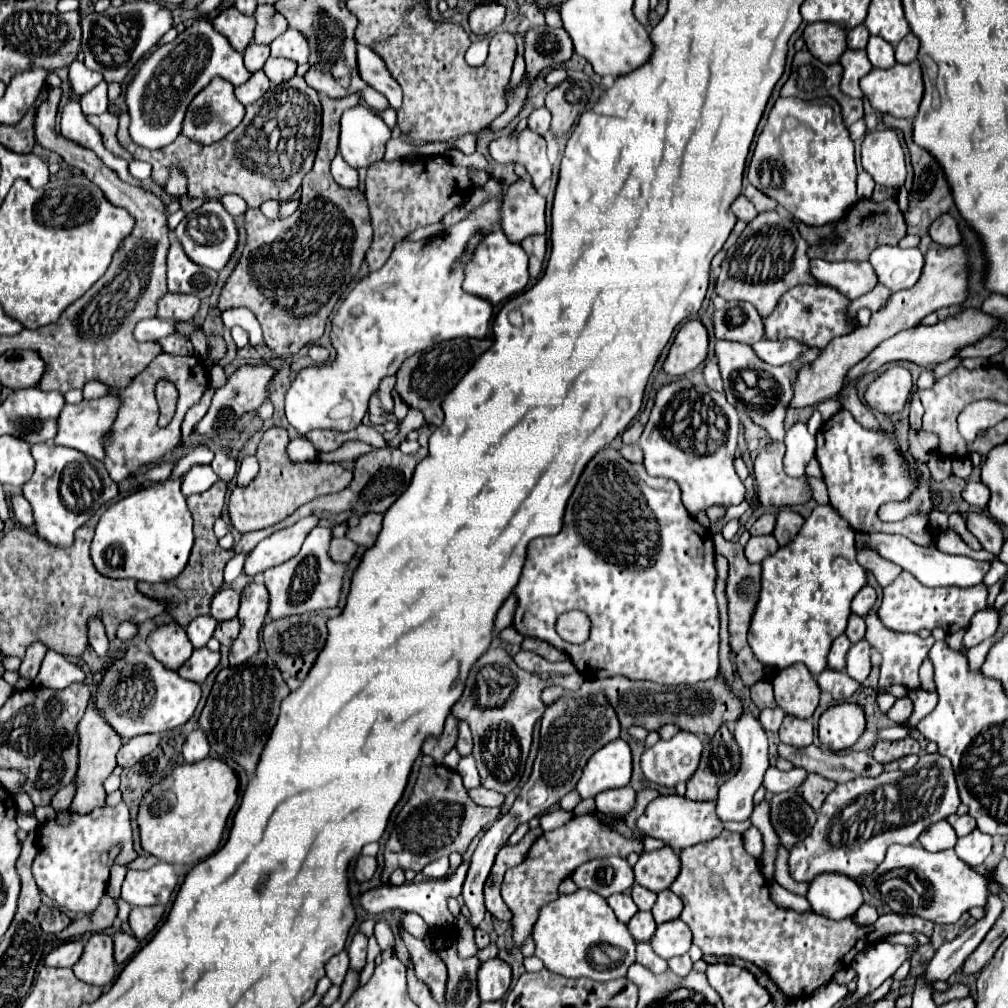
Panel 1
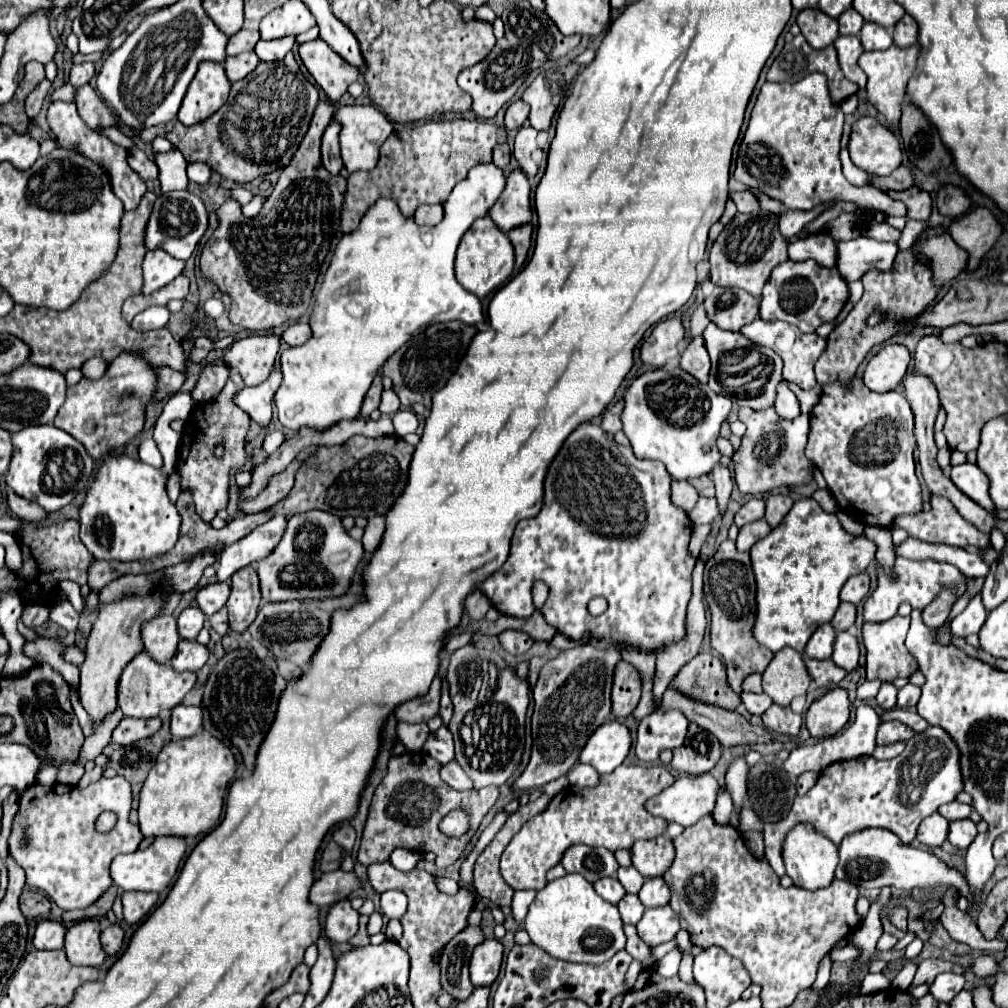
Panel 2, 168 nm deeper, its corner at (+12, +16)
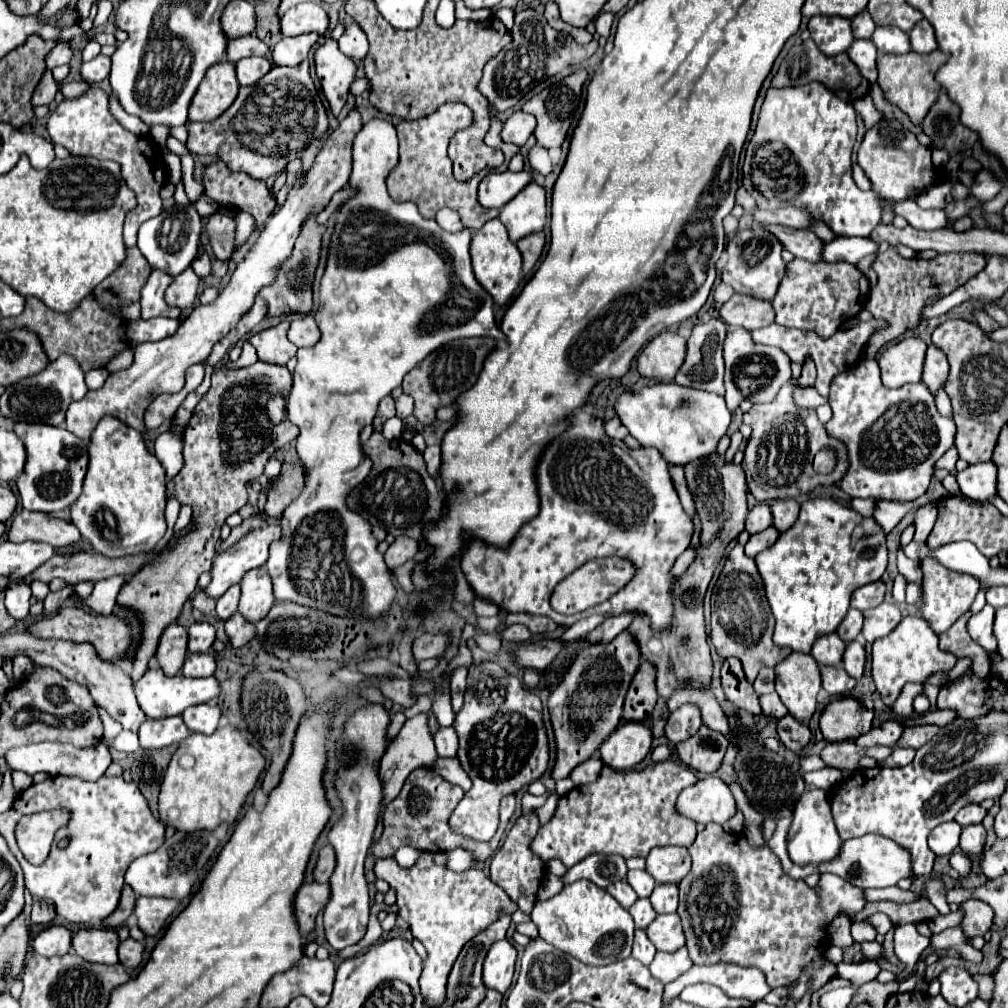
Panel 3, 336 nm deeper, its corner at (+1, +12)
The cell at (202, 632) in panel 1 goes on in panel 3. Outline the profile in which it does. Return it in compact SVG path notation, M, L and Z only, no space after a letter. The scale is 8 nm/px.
M194 622L190 628L190 638L188 638L188 650L190 652L206 652L210 650L214 642L214 626L208 622Z

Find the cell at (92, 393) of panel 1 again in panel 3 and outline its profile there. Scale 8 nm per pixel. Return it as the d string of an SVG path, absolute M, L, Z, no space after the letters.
M128 348L126 352L120 352L120 356L116 356L114 360L110 360L110 364L106 366L106 370L112 374L112 372L118 372L118 370L130 368L130 364L132 364L132 348Z

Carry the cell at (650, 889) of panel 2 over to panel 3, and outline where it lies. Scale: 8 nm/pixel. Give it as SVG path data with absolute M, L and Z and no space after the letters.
M658 884L650 896L658 914L670 914L678 908L678 884Z

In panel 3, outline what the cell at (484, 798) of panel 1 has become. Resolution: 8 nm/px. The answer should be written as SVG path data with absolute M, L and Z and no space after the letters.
M438 758L438 764L434 764L434 770L444 780L448 780L450 784L460 786L462 790L470 790L472 788L472 780L468 778L466 770L460 766L460 762L456 758L454 760L442 760L442 758Z

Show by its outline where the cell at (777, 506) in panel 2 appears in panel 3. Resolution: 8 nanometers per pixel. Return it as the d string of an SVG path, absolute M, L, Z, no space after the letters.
M792 498L786 500L774 500L772 502L772 516L774 516L774 526L778 532L786 532L796 520L798 520L800 504Z

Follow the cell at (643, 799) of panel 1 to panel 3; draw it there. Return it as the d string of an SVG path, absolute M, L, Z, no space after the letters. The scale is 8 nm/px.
M658 762L658 766L646 766L644 770L612 770L610 766L604 766L600 772L600 778L594 784L584 784L574 788L572 792L564 794L558 800L558 808L554 818L544 824L536 838L530 844L530 850L544 862L548 864L550 860L560 860L566 868L572 868L576 862L586 858L588 854L602 852L602 854L618 854L622 858L632 858L632 856L642 856L646 858L648 852L656 846L690 846L696 838L696 824L692 820L686 820L684 816L678 816L674 812L674 804L678 794L686 788L692 786L698 778L694 776L692 770L682 768L676 762Z

